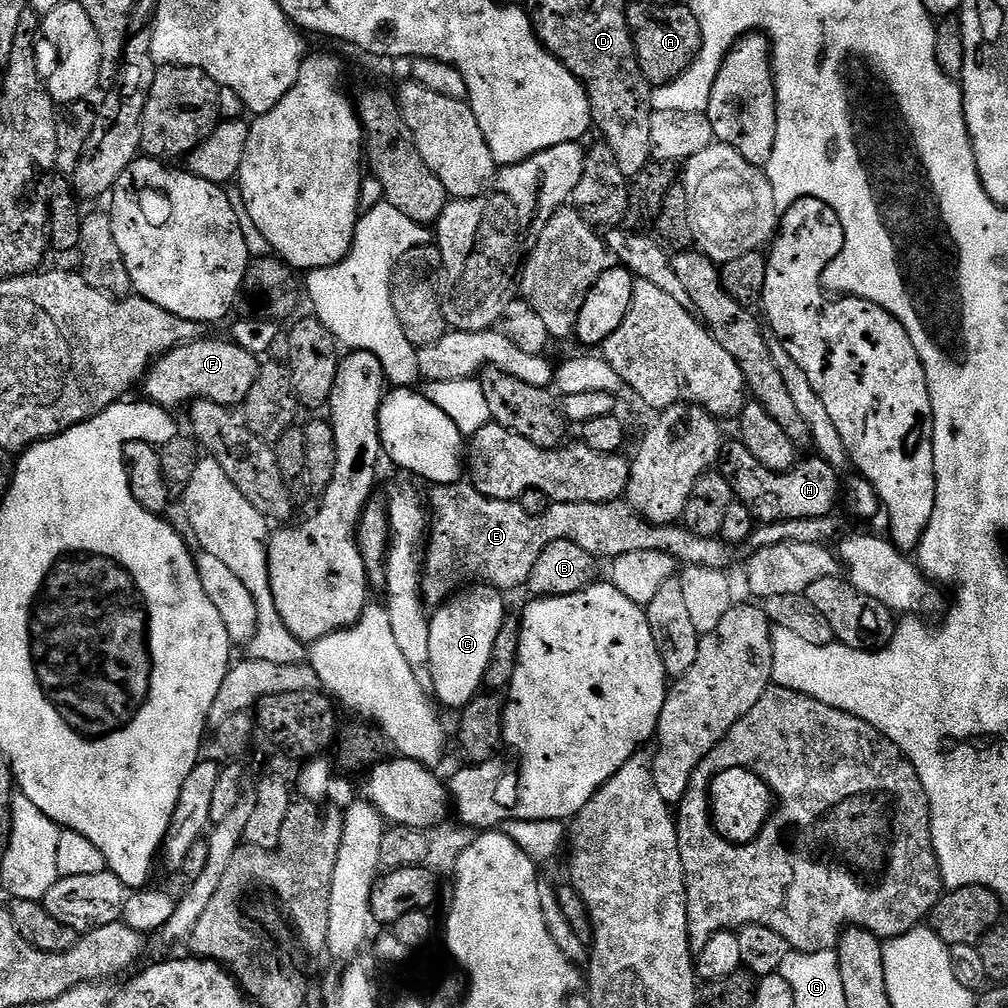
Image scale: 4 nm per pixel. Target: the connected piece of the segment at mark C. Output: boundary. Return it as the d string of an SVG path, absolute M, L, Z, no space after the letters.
M468 586L457 591L451 599L431 613L428 621L430 626L428 669L432 675L431 689L441 705L444 703L448 708L462 710L481 691L496 639L506 628L504 596L505 593L499 588Z

